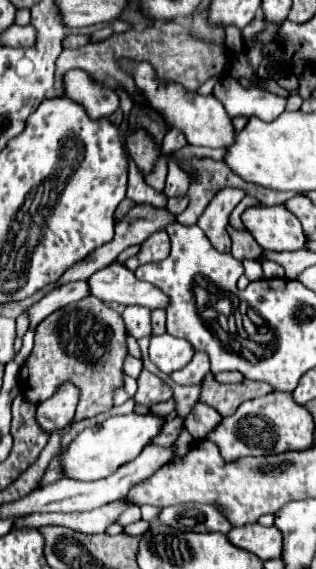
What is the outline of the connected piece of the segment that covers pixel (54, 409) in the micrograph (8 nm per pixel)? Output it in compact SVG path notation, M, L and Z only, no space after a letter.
M63 383L57 393L53 393L49 399L37 405L39 425L49 433L65 427L75 415L77 401L79 401L79 389L73 383L71 385Z

